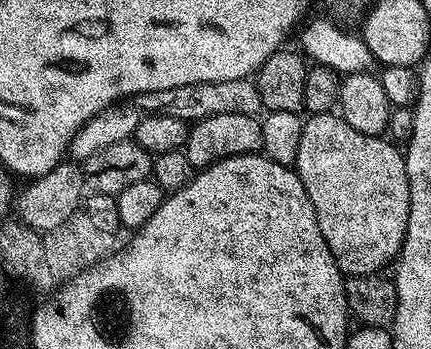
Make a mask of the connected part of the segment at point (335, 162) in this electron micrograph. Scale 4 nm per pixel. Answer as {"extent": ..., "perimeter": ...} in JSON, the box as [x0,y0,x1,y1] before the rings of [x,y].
{"extent":[295,112,411,277],"perimeter":[[[336,112],[314,113],[306,116],[304,122],[295,168],[303,187],[307,187],[311,207],[315,207],[319,231],[323,231],[323,239],[327,239],[327,247],[331,247],[331,255],[335,255],[335,263],[339,263],[342,273],[350,277],[380,274],[384,265],[392,266],[396,262],[407,235],[411,191],[405,154],[384,136],[368,137],[363,131],[355,131]]]}

